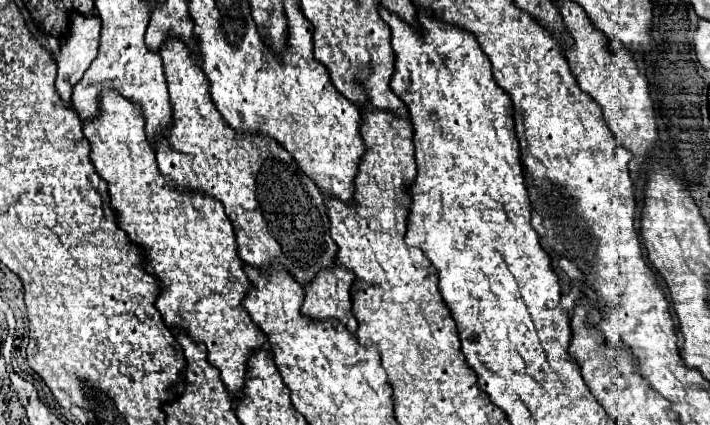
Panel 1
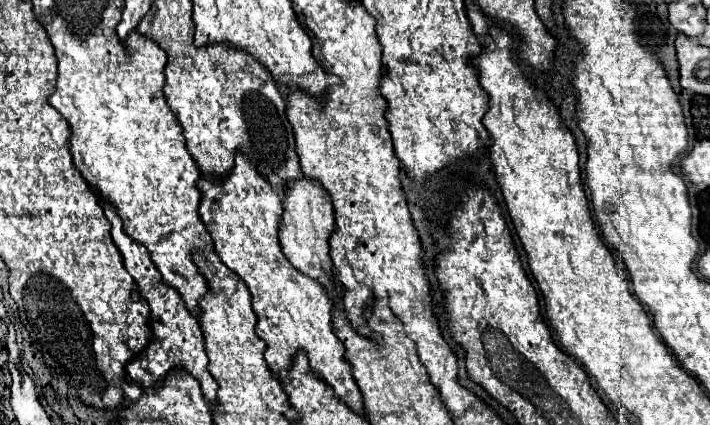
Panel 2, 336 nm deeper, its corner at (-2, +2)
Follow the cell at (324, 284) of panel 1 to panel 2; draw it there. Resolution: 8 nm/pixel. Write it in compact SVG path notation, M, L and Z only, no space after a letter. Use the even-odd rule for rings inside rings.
M302 176L298 182L296 180L288 182L288 190L284 194L282 206L284 206L284 214L280 222L280 234L278 234L282 252L292 262L292 266L298 268L302 274L314 278L326 290L334 290L332 260L328 248L328 238L334 230L334 210L326 190L320 186L320 182Z

